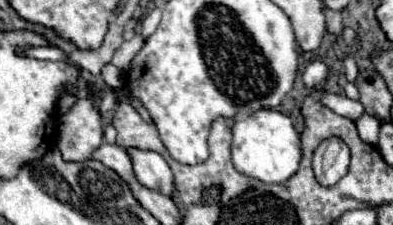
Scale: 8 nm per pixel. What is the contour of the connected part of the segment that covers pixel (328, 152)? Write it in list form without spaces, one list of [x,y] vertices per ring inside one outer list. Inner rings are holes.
[[[329,137],[315,149],[313,171],[321,185],[335,185],[339,177],[347,173],[349,167],[349,149],[339,141],[339,137]]]

